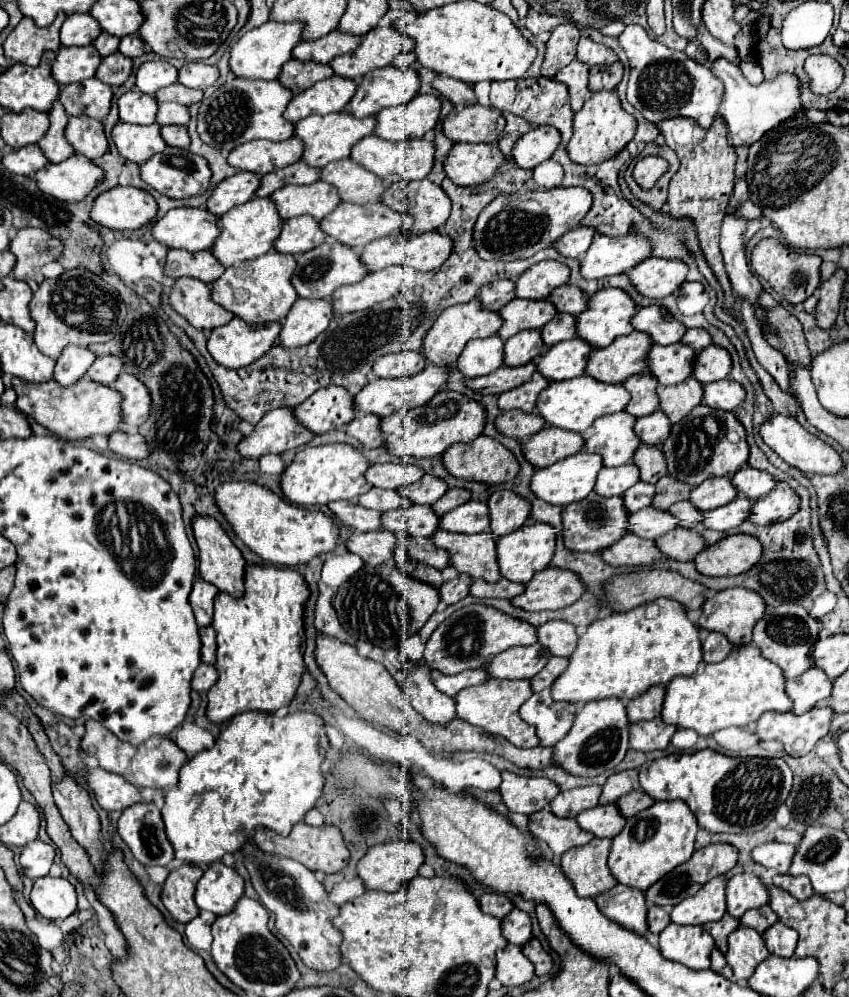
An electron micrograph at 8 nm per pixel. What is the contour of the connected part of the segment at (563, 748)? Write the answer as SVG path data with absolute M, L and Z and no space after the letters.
M618 698L582 704L576 712L570 734L554 746L554 764L576 776L598 776L614 770L628 752L628 726L630 720L626 714L626 704Z

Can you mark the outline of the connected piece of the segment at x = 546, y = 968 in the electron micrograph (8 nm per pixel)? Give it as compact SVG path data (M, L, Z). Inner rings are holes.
M532 938L532 940L522 948L522 952L524 952L524 956L536 966L536 974L538 974L538 976L544 976L544 974L548 974L548 972L552 970L554 960L552 960L552 956L542 948L542 944L540 944L538 938Z

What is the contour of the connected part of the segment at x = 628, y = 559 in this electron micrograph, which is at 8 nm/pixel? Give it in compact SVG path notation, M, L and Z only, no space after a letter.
M626 534L616 544L600 552L602 560L610 566L652 566L662 558L654 540L642 540L636 534Z

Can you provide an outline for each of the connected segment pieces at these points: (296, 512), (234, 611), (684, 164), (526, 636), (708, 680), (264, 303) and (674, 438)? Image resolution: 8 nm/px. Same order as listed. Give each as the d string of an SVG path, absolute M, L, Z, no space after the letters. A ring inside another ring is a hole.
M224 482L216 490L216 502L218 502L218 508L222 510L222 514L232 524L238 538L244 544L248 544L258 556L262 556L270 564L278 564L278 566L308 564L310 558L316 558L316 556L320 556L324 552L334 552L336 546L338 546L340 528L338 528L334 518L326 516L324 512L308 510L304 506L292 504L286 498L274 494L272 490L268 490L268 488L260 486L260 484L254 484L254 482Z
M248 564L244 574L246 594L242 598L230 598L230 594L218 594L214 602L214 630L218 640L216 664L218 682L208 690L208 718L216 724L226 722L228 718L248 712L248 710L262 710L274 712L280 706L288 706L296 688L300 684L304 672L304 606L310 598L308 582L290 568L274 568L274 566L258 566Z
M670 118L658 124L660 132L666 138L666 144L678 154L680 170L670 180L668 192L668 212L672 216L690 216L698 226L698 240L706 254L710 268L724 288L724 308L734 308L734 292L722 266L722 254L718 250L718 230L722 226L722 218L726 216L728 200L734 188L734 164L736 164L736 148L728 142L728 130L722 118L714 118L714 126L710 130L702 130L692 118Z
M468 604L450 614L450 618L432 632L426 642L424 662L442 674L458 674L470 668L484 668L486 662L494 660L494 656L510 646L528 646L534 642L538 642L536 626L510 618L486 604Z
M754 644L736 646L726 660L722 660L718 664L706 664L706 668L694 676L676 676L674 680L670 680L670 684L666 688L662 718L668 724L680 726L680 728L692 728L700 736L710 736L710 734L714 734L722 728L730 728L730 726L752 726L768 710L790 712L790 706L794 702L790 702L784 688L786 688L786 678L784 678L782 670L778 670L778 666L774 666L774 662L762 658L762 652L758 652L758 648Z
M270 250L268 254L234 264L226 268L226 272L210 284L212 298L226 310L244 318L250 324L268 324L272 320L282 320L290 312L290 306L298 300L298 292L294 290L290 276L294 274L296 258L292 254L278 254Z
M696 406L682 422L672 424L672 432L668 436L668 440L662 446L662 452L666 454L668 460L668 474L688 482L690 486L698 486L708 478L714 476L728 476L732 478L738 470L742 470L748 464L750 458L750 448L746 444L746 430L742 426L742 422L726 410L710 410L710 406ZM712 416L718 422L720 432L706 432L704 430L704 418ZM732 432L740 438L738 442L732 440Z

